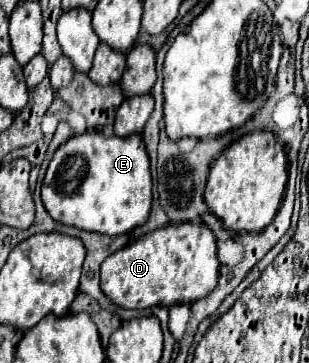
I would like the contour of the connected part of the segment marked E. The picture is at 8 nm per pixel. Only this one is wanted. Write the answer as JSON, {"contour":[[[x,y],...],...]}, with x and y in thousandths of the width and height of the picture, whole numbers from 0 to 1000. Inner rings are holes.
{"contour":[[[278,364],[201,397],[149,468],[136,501],[136,556],[149,584],[220,623],[343,650],[414,645],[485,595],[492,490],[485,441],[453,375],[356,375]]]}

